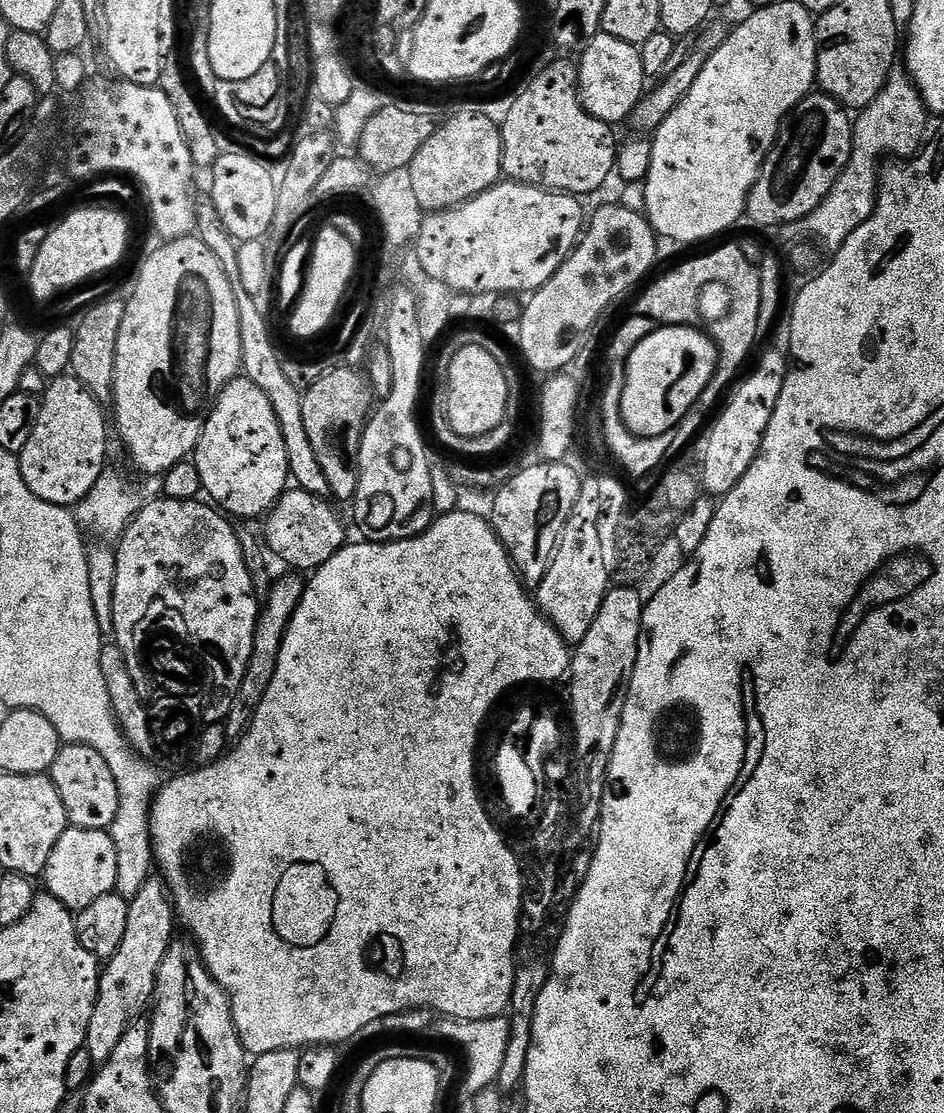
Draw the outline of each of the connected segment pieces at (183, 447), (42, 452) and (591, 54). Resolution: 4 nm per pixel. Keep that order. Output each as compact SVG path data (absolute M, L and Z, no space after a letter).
M196 234L159 246L145 258L136 276L136 289L124 305L112 387L116 404L115 435L116 432L120 435L129 458L156 478L163 477L175 464L195 453L208 413L221 390L241 375L243 362L239 310L218 258Z
M71 374L57 376L45 387L34 434L30 434L30 442L18 454L22 478L26 478L26 486L42 502L71 509L94 490L94 482L105 472L107 464L104 463L108 460L110 420L104 417L104 408Z
M598 35L583 45L584 53L578 59L580 69L580 101L594 118L613 126L619 126L631 117L646 95L646 77L642 68L640 49L622 38Z

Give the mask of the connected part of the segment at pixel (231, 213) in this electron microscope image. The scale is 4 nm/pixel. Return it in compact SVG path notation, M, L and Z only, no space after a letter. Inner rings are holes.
M235 150L236 152L221 151L220 157L210 169L212 175L212 195L210 201L221 218L222 226L236 242L245 240L264 240L267 232L273 231L275 222L275 210L278 201L278 180L272 177L272 172L267 168L265 161L259 156L252 155L247 150Z

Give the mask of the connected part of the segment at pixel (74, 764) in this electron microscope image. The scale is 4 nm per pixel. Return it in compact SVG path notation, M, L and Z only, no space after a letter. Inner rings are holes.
M64 744L58 758L54 758L50 775L58 794L62 794L62 806L66 806L68 823L73 828L86 830L111 829L114 818L120 809L118 782L114 782L114 773L98 750L81 744Z

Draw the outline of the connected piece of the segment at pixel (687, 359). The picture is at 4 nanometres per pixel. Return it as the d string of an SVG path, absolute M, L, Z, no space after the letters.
M660 326L649 337L642 338L630 354L624 375L620 417L624 419L625 426L641 438L669 435L708 389L712 375L716 373L716 358L716 344L698 328Z

